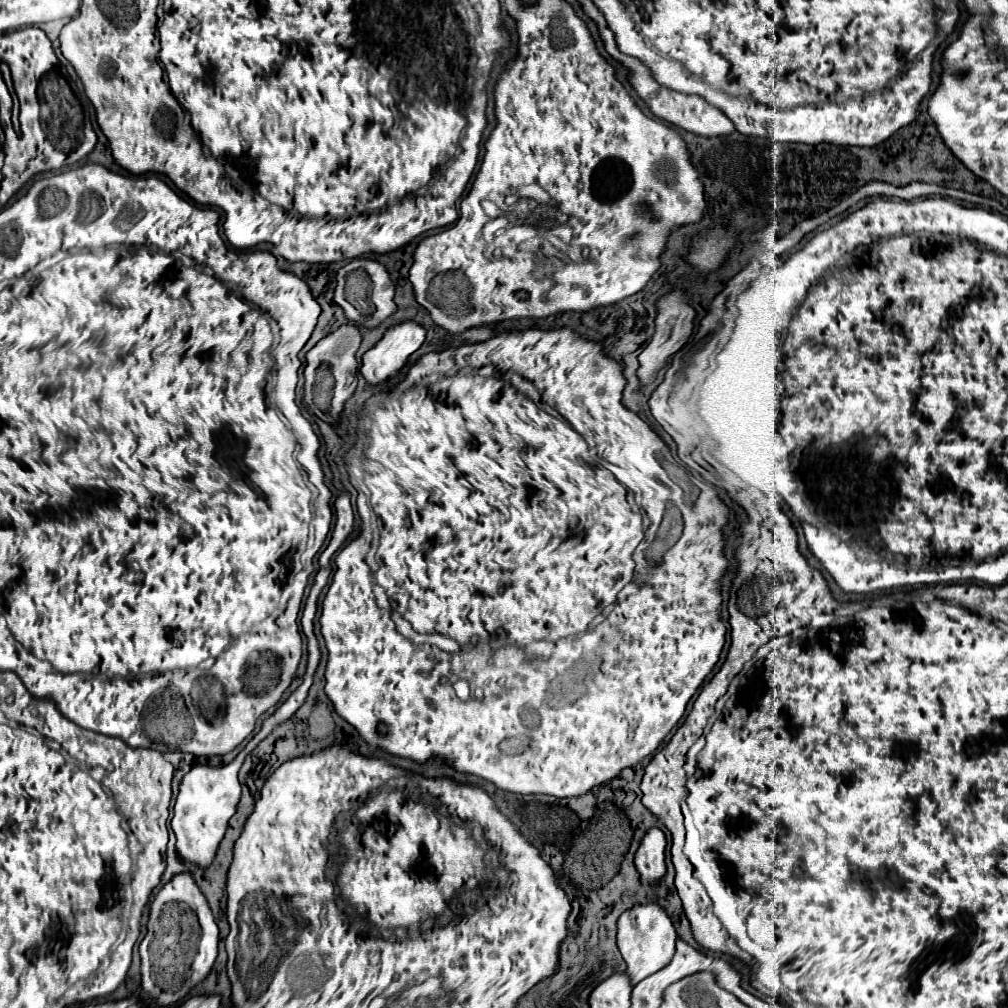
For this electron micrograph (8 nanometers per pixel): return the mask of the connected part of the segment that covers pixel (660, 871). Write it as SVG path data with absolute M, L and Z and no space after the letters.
M651 829L635 853L635 867L641 883L655 885L665 875L665 835L661 829Z

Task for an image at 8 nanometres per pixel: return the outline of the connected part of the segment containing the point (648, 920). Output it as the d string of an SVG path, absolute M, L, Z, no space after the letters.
M635 905L633 909L625 911L617 921L617 945L627 963L627 975L631 979L631 985L637 985L645 977L669 965L675 955L675 941L675 927L659 905Z

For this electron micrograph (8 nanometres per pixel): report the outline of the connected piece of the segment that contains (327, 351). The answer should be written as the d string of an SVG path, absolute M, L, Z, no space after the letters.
M343 325L339 327L335 333L331 333L329 337L325 337L323 341L319 341L315 345L315 349L311 349L307 353L307 365L305 365L305 401L313 407L313 385L315 385L315 373L317 369L327 363L331 365L331 373L335 377L335 397L331 401L333 405L333 413L341 413L345 409L345 403L355 395L357 391L357 373L359 373L359 363L355 359L355 353L361 345L361 333L357 327L353 325Z

